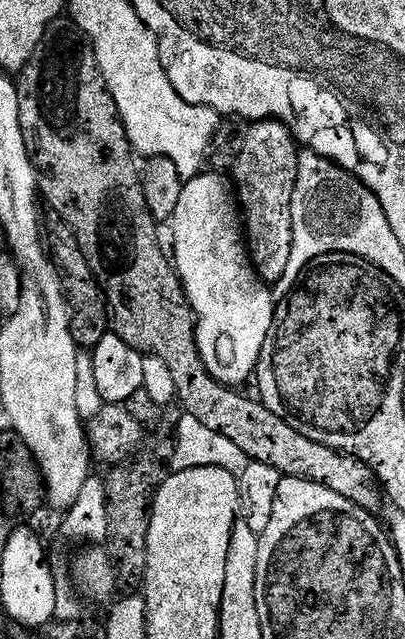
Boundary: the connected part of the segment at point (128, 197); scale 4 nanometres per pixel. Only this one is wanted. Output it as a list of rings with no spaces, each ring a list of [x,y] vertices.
[[[71,25],[53,39],[44,42],[22,71],[18,72],[19,120],[23,139],[27,142],[27,153],[35,167],[42,202],[46,206],[48,203],[63,218],[60,219],[62,226],[70,229],[73,237],[77,237],[77,245],[81,253],[85,253],[85,261],[89,261],[89,269],[107,301],[110,330],[144,356],[161,357],[173,377],[178,406],[183,406],[181,408],[184,412],[197,417],[206,428],[233,441],[250,462],[273,465],[273,469],[285,477],[323,483],[333,489],[333,493],[341,493],[341,497],[364,507],[366,511],[374,512],[380,492],[377,490],[375,473],[367,464],[329,445],[309,441],[309,437],[297,433],[293,425],[277,417],[277,413],[269,410],[258,398],[238,395],[235,392],[238,390],[228,384],[218,383],[207,372],[195,336],[195,313],[183,292],[183,282],[179,279],[178,271],[168,252],[166,255],[159,244],[159,231],[155,228],[158,227],[157,220],[149,213],[149,205],[145,205],[140,164],[131,150],[131,142],[127,140],[127,130],[113,101],[113,93],[109,93],[109,85],[105,85],[105,77],[97,65],[91,41]]]

